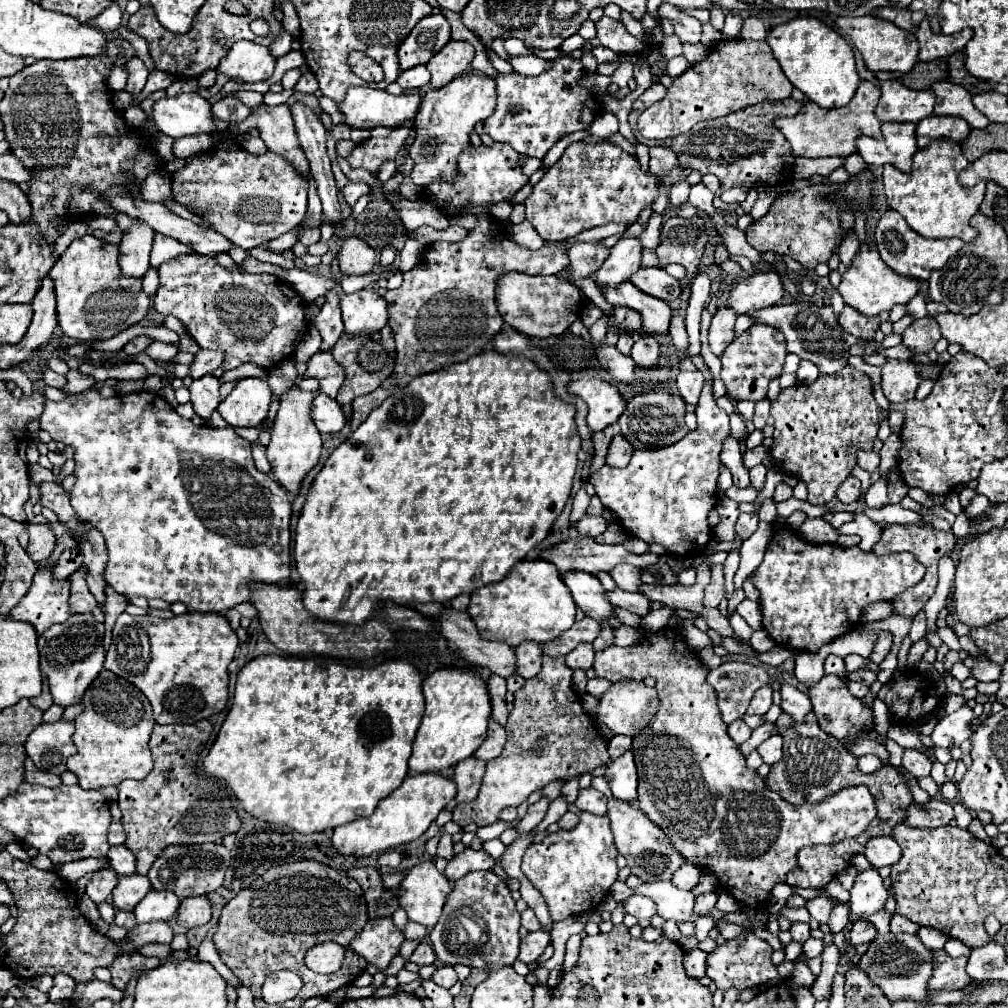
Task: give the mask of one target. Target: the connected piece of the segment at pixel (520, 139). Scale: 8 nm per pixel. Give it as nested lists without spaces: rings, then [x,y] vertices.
[[[559,57],[553,61],[553,67],[539,77],[525,77],[519,73],[499,75],[497,77],[497,107],[489,119],[485,119],[483,129],[491,139],[509,143],[517,153],[528,157],[543,159],[545,156],[533,156],[533,153],[547,153],[555,141],[569,131],[587,129],[595,115],[601,113],[601,101],[577,85],[583,65],[569,57]]]

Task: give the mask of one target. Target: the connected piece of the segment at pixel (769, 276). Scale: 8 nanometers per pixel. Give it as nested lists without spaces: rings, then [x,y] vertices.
[[[761,271],[743,279],[731,289],[727,307],[735,315],[743,315],[777,305],[781,297],[783,297],[783,287],[777,271]]]

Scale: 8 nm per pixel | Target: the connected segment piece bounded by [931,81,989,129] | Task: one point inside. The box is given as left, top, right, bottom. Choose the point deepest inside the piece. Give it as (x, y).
(952, 99)

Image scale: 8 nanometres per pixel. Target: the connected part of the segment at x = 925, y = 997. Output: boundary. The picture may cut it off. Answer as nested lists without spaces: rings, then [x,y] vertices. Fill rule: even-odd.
[[[887,933],[879,935],[869,943],[869,949],[855,963],[861,971],[869,975],[869,981],[881,989],[881,993],[891,1001],[929,1001],[929,975],[933,973],[933,951],[923,945],[917,933]]]

